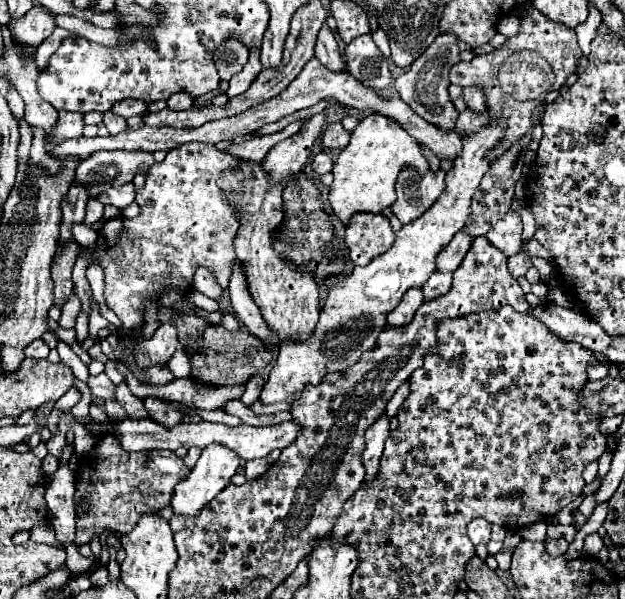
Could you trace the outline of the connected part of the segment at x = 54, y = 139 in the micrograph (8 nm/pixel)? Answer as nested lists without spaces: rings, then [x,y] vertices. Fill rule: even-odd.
[[[58,111],[58,121],[54,125],[54,129],[48,133],[48,145],[46,145],[46,153],[50,157],[54,157],[50,151],[54,145],[66,141],[66,139],[78,139],[82,137],[82,129],[84,129],[84,115],[82,113],[62,113]]]

